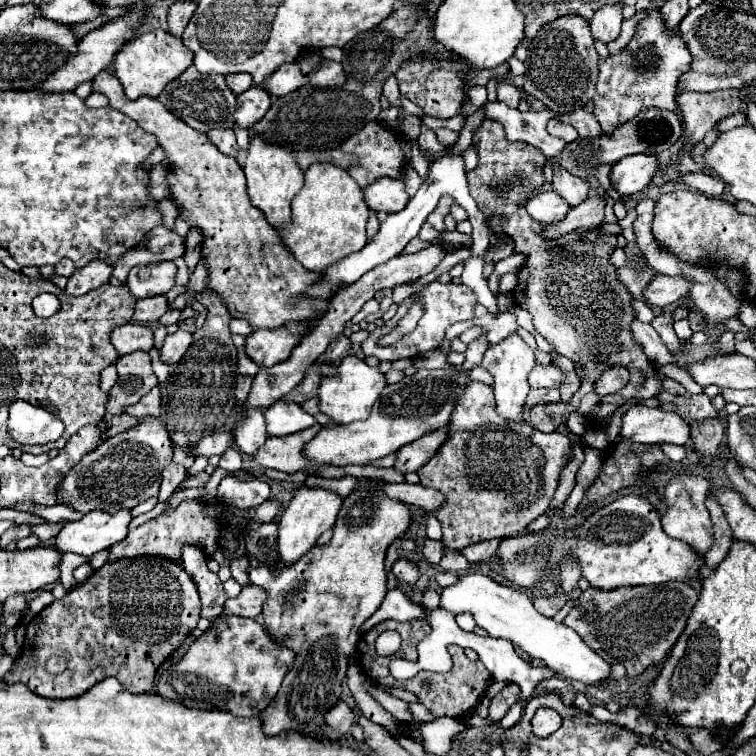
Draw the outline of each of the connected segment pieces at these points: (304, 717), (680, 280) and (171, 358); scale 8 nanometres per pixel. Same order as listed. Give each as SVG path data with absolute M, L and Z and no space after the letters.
M370 479L370 483L374 485L360 491L354 489L348 497L344 497L336 525L332 527L332 539L326 545L310 549L300 559L300 563L284 567L276 575L270 575L266 567L248 569L250 581L268 593L268 599L264 601L262 607L266 631L296 653L294 667L284 677L276 699L260 715L264 723L262 729L266 735L278 735L280 731L290 731L290 729L302 731L306 735L322 735L326 727L324 717L328 709L340 701L340 687L348 669L346 655L350 655L356 649L356 643L360 639L360 625L368 619L368 615L372 615L380 607L388 591L386 569L384 569L386 551L394 539L402 537L408 531L412 523L412 511L406 503L398 499L390 499L386 493L380 491L380 483L384 483L384 479Z
M656 275L648 287L644 289L646 299L652 305L658 305L662 309L670 307L672 303L688 297L692 283L686 277L666 277L666 275Z
M178 329L176 333L172 333L172 335L166 337L164 347L160 351L160 359L164 363L168 363L168 365L178 363L184 357L184 353L188 351L190 345L192 345L192 333L184 331L184 329Z

